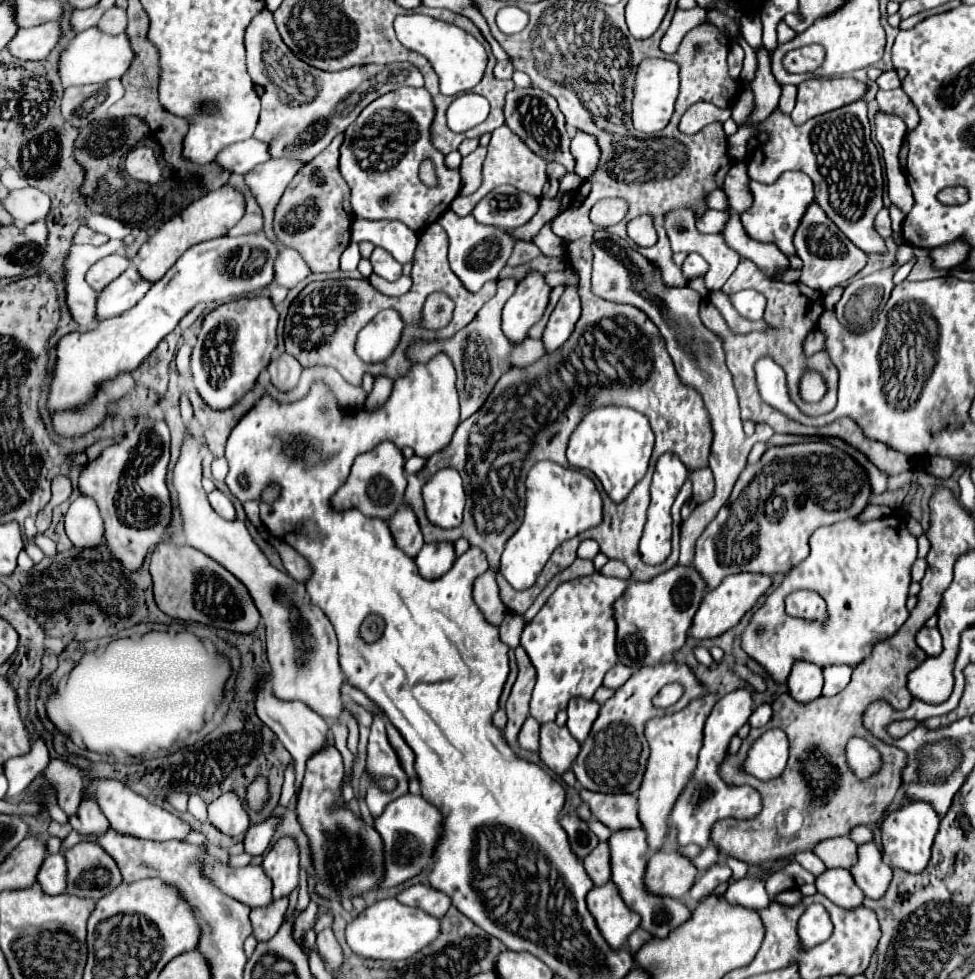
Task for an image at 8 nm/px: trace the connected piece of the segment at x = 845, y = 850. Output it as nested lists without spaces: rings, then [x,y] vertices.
[[[848,835],[836,839],[824,839],[814,847],[814,853],[824,861],[826,867],[848,869],[858,859],[858,845]]]

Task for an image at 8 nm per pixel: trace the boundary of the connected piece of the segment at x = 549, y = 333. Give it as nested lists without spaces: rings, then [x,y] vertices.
[[[566,285],[542,333],[544,351],[550,353],[550,351],[556,351],[560,345],[564,345],[570,333],[574,331],[578,317],[580,317],[580,297],[574,285]]]

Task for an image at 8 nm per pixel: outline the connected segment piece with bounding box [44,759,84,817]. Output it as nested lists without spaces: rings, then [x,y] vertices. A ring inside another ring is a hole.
[[[52,759],[44,769],[44,775],[58,789],[58,805],[62,807],[62,811],[68,817],[74,815],[78,809],[78,799],[84,783],[82,773],[74,765],[68,765],[66,761]]]

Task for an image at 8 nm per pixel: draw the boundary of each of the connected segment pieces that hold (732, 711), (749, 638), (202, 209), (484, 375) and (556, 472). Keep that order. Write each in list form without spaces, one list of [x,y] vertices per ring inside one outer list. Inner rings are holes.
[[[738,689],[738,691],[732,691],[732,693],[724,695],[722,699],[718,699],[710,717],[706,719],[706,737],[704,737],[704,743],[700,749],[694,779],[688,783],[684,793],[678,797],[672,817],[670,817],[670,825],[676,827],[676,831],[678,831],[678,845],[694,843],[700,849],[706,849],[710,845],[710,829],[718,819],[726,819],[726,817],[752,819],[760,813],[760,809],[762,809],[760,793],[756,793],[748,785],[728,787],[718,777],[718,767],[728,753],[728,743],[730,743],[732,735],[738,733],[738,729],[748,721],[748,715],[752,711],[754,711],[752,693],[746,689]]]
[[[890,515],[866,523],[860,523],[858,519],[844,519],[840,523],[816,529],[810,537],[810,555],[786,575],[782,585],[768,595],[764,607],[760,607],[752,615],[746,631],[742,634],[742,649],[760,663],[778,683],[784,683],[788,679],[794,661],[800,659],[816,663],[818,667],[826,667],[832,663],[856,667],[864,657],[870,655],[874,643],[892,637],[908,619],[906,599],[910,587],[910,567],[916,561],[916,553],[916,537],[908,533],[906,519],[900,515]],[[798,589],[816,591],[824,601],[828,601],[830,615],[824,625],[820,625],[818,621],[794,619],[784,613],[784,599]]]
[[[220,187],[204,197],[200,197],[198,201],[192,201],[188,207],[184,207],[176,217],[172,217],[170,221],[166,221],[136,253],[136,257],[132,259],[132,263],[136,265],[138,273],[142,279],[148,279],[152,283],[156,283],[158,279],[164,277],[164,273],[176,263],[176,259],[190,249],[196,243],[208,241],[212,237],[222,237],[226,235],[244,215],[244,197],[242,193],[234,191],[232,187]]]
[[[498,281],[498,291],[496,295],[476,313],[476,317],[462,329],[458,331],[452,339],[448,341],[416,341],[408,349],[408,357],[414,363],[426,363],[434,357],[434,351],[446,351],[448,357],[454,363],[454,369],[458,373],[458,395],[460,395],[460,411],[462,419],[468,419],[472,413],[476,413],[486,397],[492,393],[496,381],[500,379],[502,373],[506,373],[510,367],[526,367],[524,363],[524,343],[512,343],[500,329],[500,311],[502,305],[508,301],[508,297],[514,293],[514,281]]]
[[[540,461],[530,469],[526,483],[532,485],[526,491],[526,515],[520,529],[506,541],[500,565],[504,579],[518,591],[534,585],[546,561],[562,541],[576,537],[578,533],[596,527],[602,521],[600,493],[596,491],[594,481],[584,473],[564,469],[552,461]]]

